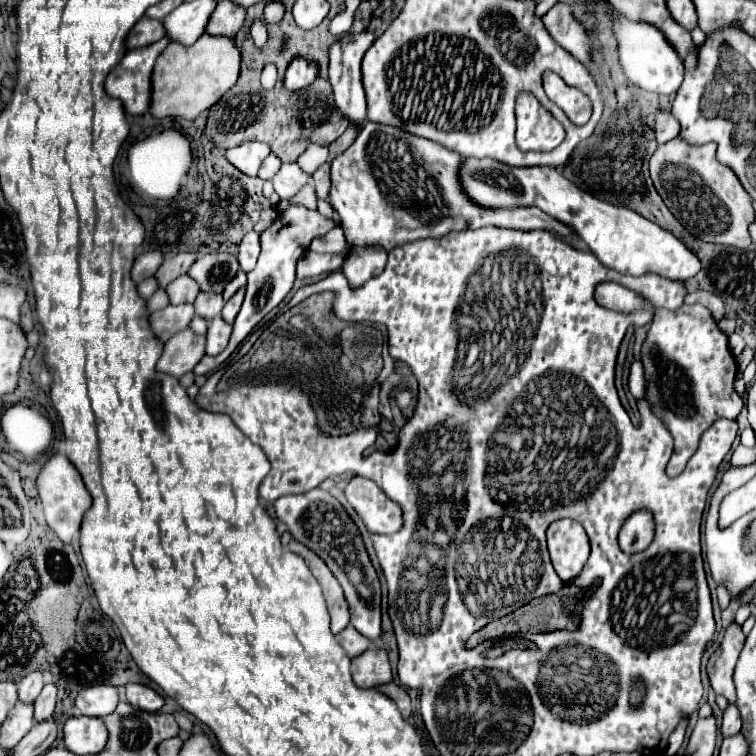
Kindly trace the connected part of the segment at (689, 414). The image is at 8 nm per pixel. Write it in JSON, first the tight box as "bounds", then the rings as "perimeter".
{"bounds":[641,304,743,476],"perimeter":[[[683,304],[675,312],[657,310],[641,348],[641,362],[645,368],[645,400],[675,440],[667,474],[679,476],[695,454],[701,434],[715,420],[737,420],[743,408],[743,398],[733,386],[737,362],[729,350],[727,334],[717,328],[713,314],[701,304]]]}

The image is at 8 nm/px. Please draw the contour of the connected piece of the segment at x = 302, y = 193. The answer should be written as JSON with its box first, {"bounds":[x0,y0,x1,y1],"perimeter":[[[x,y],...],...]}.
{"bounds":[277,182,317,212],"perimeter":[[[311,182],[305,184],[293,198],[281,200],[281,202],[277,204],[277,212],[279,212],[279,210],[283,212],[283,210],[287,210],[287,206],[295,206],[295,204],[305,206],[305,208],[309,208],[309,210],[315,210],[315,208],[317,208],[317,196],[315,196],[315,190],[313,190]]]}

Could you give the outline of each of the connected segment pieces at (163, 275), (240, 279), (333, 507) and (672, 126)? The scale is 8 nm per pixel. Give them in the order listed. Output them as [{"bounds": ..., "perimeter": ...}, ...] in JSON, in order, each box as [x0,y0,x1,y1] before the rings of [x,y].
[{"bounds":[155,252,197,288],"perimeter":[[[181,252],[181,254],[165,260],[159,266],[159,270],[155,272],[155,280],[157,280],[159,288],[167,288],[167,284],[173,282],[177,276],[187,274],[187,270],[195,262],[195,258],[197,258],[195,252]]]},{"bounds":[223,270,247,300],"perimeter":[[[239,270],[239,274],[235,274],[235,278],[225,286],[225,290],[223,290],[223,300],[229,300],[239,288],[243,288],[247,284],[247,276],[245,276],[245,272],[243,270]]]},{"bounds":[275,488,381,640],"perimeter":[[[315,488],[301,496],[283,496],[275,502],[275,516],[287,524],[291,536],[313,550],[339,580],[351,612],[351,626],[363,636],[375,640],[381,636],[381,586],[375,568],[367,556],[357,526],[343,506],[325,490]]]},{"bounds":[653,110,681,144],"perimeter":[[[657,110],[657,112],[655,112],[653,130],[655,130],[655,140],[657,140],[657,144],[665,144],[665,142],[673,140],[675,136],[679,136],[681,126],[679,126],[679,122],[673,118],[671,112]]]}]

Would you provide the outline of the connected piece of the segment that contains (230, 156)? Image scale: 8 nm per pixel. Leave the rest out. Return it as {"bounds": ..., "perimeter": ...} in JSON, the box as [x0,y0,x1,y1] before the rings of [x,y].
{"bounds":[225,142,271,176],"perimeter":[[[245,142],[237,148],[231,148],[225,152],[225,158],[243,174],[247,176],[257,176],[257,170],[261,166],[261,162],[265,160],[265,156],[271,150],[267,148],[267,144],[261,142]]]}

